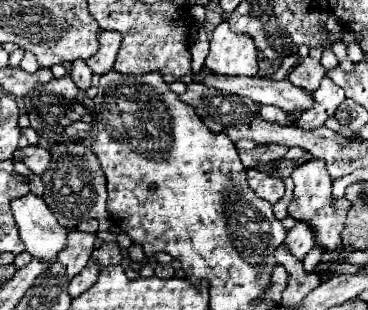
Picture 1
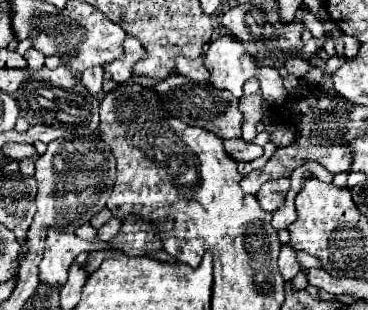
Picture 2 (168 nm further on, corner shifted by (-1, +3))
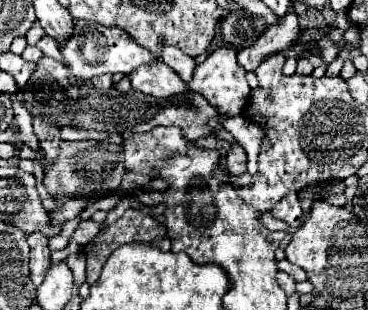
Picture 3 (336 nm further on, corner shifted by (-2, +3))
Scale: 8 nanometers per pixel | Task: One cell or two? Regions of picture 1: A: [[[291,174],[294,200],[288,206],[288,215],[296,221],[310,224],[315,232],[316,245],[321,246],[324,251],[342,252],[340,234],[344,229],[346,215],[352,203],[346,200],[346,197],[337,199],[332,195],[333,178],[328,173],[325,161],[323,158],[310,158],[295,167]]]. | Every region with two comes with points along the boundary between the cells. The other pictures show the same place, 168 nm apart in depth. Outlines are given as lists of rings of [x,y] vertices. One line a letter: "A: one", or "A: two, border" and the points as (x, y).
A: one

